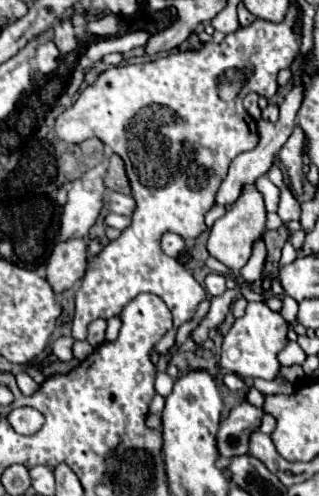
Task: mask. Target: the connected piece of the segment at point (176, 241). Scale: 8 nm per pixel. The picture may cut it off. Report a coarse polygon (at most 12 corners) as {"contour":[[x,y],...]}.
{"contour":[[174,233],[162,237],[162,251],[178,259],[184,253],[184,239]]}

